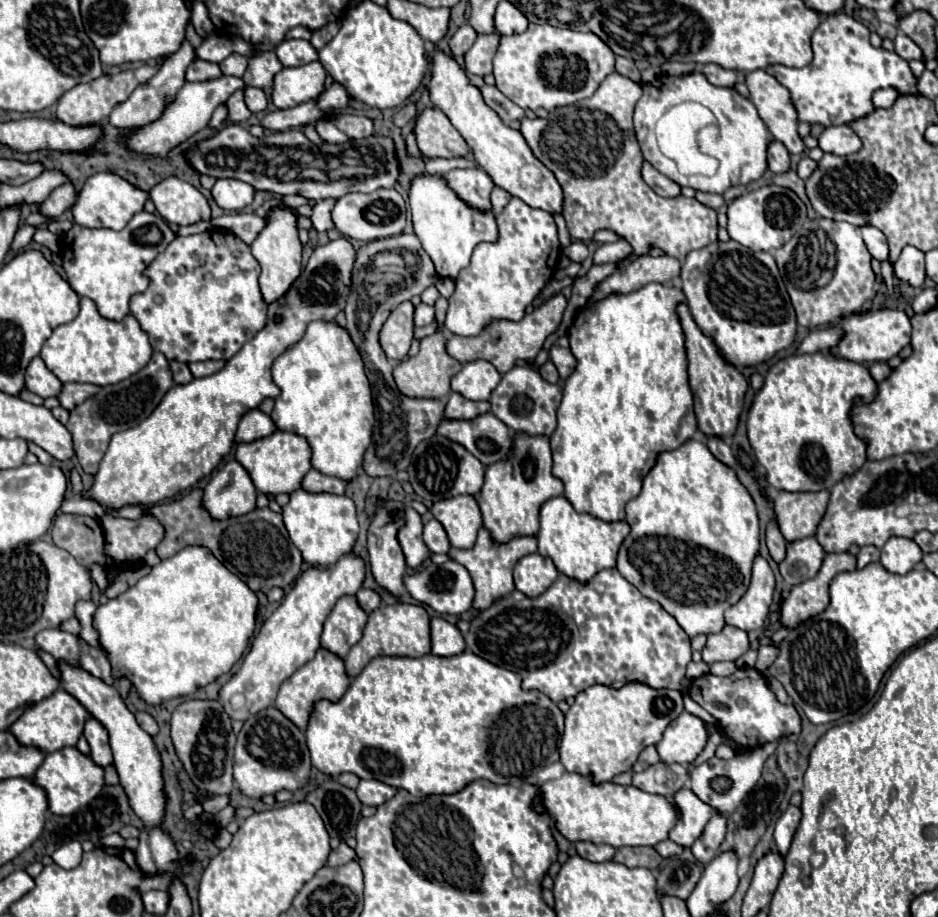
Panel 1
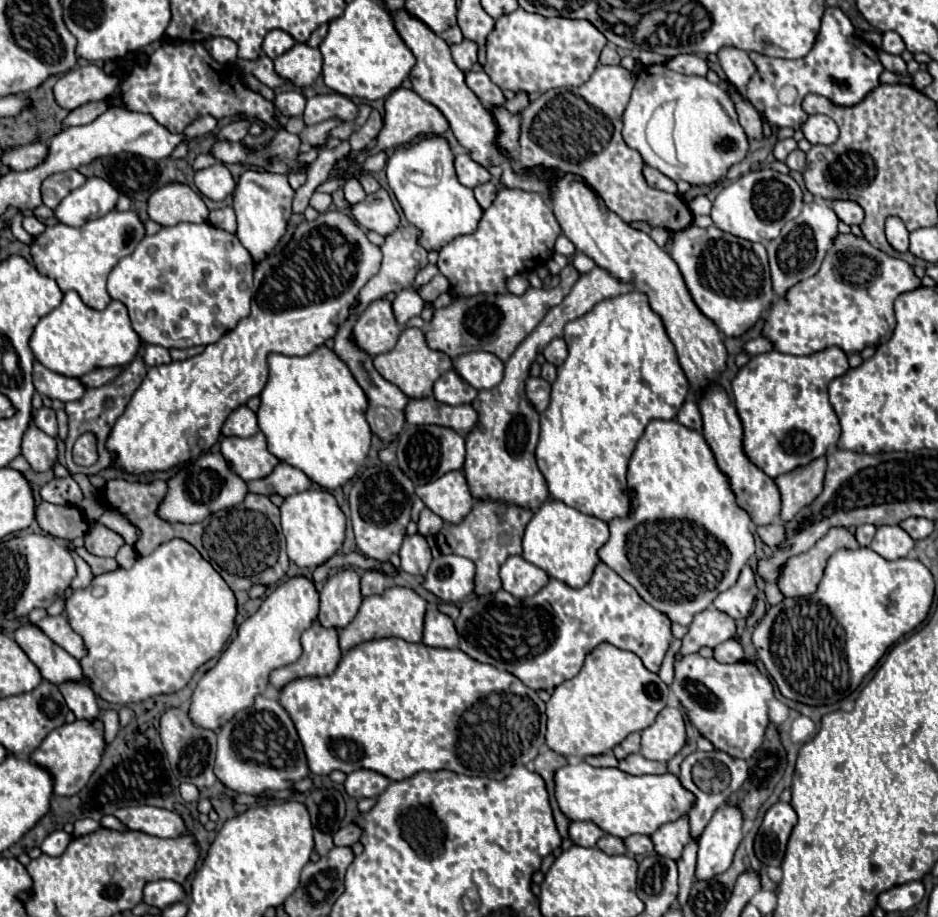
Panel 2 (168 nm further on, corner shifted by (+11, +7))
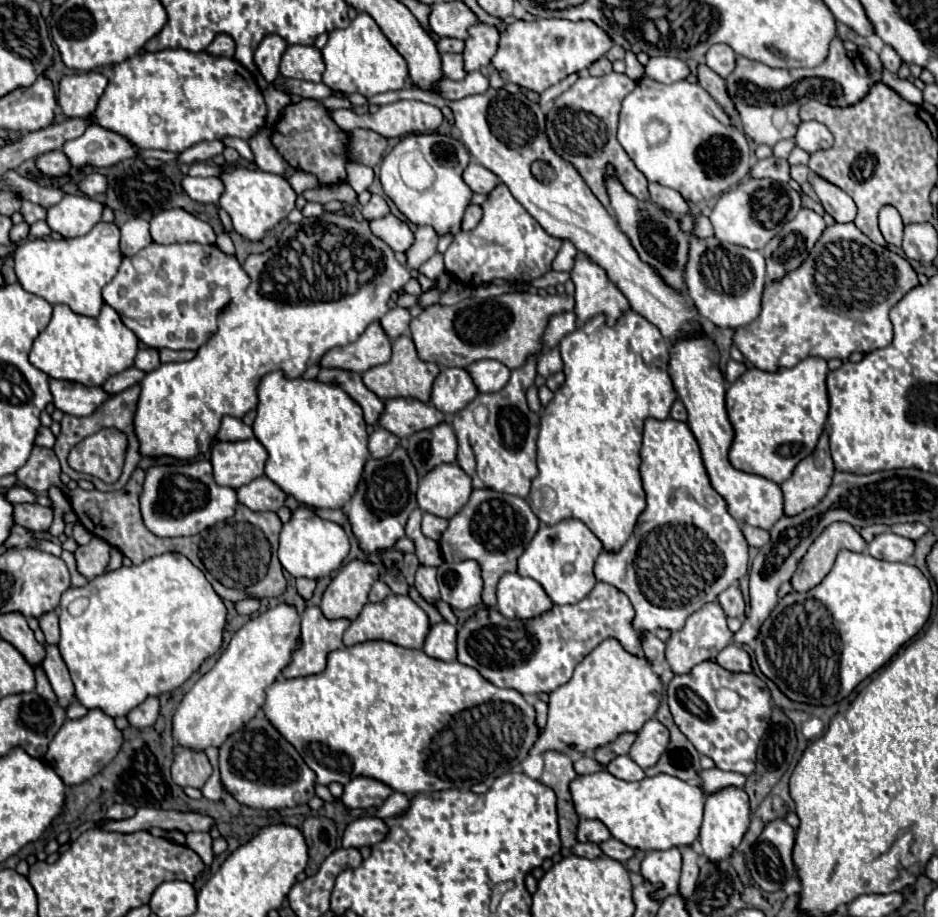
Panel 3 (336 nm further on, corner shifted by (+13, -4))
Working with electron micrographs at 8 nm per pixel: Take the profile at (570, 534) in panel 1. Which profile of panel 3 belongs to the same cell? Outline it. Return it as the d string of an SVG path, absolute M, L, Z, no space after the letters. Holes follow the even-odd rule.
M561 520L553 526L541 524L525 552L519 556L519 574L537 580L553 604L577 604L597 584L593 562L603 550L601 540L581 520Z

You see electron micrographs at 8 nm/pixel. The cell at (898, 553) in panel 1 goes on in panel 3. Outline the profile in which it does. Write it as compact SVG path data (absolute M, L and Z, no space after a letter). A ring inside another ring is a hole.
M883 532L869 544L869 554L885 562L909 562L913 556L913 548L915 544L911 540L893 532Z

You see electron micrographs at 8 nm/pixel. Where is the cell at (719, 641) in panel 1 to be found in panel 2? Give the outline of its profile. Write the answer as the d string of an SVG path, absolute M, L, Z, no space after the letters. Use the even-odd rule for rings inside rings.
M707 607L705 611L697 613L681 639L683 645L679 649L681 655L697 653L701 647L717 647L719 643L735 637L735 619L719 609Z

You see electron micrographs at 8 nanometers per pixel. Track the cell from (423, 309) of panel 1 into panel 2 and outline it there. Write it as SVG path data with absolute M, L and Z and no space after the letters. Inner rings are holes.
M401 289L401 293L397 293L397 297L393 299L393 313L395 319L401 327L405 327L405 323L419 315L423 311L423 299L415 293L415 289Z

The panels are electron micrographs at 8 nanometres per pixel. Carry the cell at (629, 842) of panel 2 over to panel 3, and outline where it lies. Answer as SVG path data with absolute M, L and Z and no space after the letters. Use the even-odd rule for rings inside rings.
M609 838L607 842L603 842L603 844L601 844L601 850L603 850L605 856L609 856L609 858L613 858L613 860L617 860L617 862L623 862L623 864L625 864L629 858L635 856L635 850L633 850L633 848L625 846L623 842L619 842L619 840L615 840L615 838Z

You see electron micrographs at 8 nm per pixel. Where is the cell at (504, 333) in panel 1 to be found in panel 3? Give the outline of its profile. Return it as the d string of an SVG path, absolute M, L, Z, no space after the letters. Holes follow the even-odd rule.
M509 292L487 300L465 298L453 306L425 308L423 314L411 320L411 334L419 358L435 362L445 368L467 368L473 362L491 358L499 360L507 368L519 368L527 356L541 350L541 336L547 326L547 318L575 306L573 296L555 294L539 296L529 292ZM509 314L509 316L507 316Z

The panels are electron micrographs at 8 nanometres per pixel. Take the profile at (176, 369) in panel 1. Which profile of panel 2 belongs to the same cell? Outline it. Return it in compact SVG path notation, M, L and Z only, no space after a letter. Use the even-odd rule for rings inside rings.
M147 345L147 347L143 347L143 361L147 363L147 367L169 363L171 361L169 349L159 347L159 345Z

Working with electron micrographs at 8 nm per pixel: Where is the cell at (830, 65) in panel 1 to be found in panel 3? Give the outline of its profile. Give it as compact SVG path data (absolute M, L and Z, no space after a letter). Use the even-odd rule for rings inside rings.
M833 38L827 60L815 68L779 70L739 56L735 72L727 78L727 90L741 116L745 134L755 144L767 146L775 146L779 140L795 136L797 126L801 124L797 112L807 100L815 98L817 102L825 102L829 106L853 106L869 94L871 86L869 74L861 74L861 70L855 68L839 38Z

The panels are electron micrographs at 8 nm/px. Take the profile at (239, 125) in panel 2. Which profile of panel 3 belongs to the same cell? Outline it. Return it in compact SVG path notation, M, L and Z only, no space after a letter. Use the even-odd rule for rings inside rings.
M211 140L211 142L199 142L187 150L183 150L179 154L179 162L185 162L185 164L193 164L195 160L197 162L205 162L205 160L211 160L213 156L221 154L225 150L225 144L221 140Z

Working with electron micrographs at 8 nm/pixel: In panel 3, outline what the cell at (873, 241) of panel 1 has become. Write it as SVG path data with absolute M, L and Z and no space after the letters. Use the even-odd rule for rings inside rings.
M811 174L811 186L815 188L825 212L831 214L835 218L835 222L849 224L855 220L857 206L841 188L837 188L835 184L831 184L815 174Z

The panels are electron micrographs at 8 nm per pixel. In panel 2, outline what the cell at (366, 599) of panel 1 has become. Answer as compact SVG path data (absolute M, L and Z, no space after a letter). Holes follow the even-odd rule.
M365 571L361 575L361 593L367 595L379 595L383 593L387 587L387 577L381 573L373 573L373 571Z

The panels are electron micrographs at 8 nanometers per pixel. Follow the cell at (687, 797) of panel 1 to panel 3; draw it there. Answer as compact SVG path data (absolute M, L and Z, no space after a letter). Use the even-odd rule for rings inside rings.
M677 846L669 850L653 850L641 862L641 876L649 882L661 882L663 892L657 892L655 898L663 900L677 892L681 876L681 850Z

